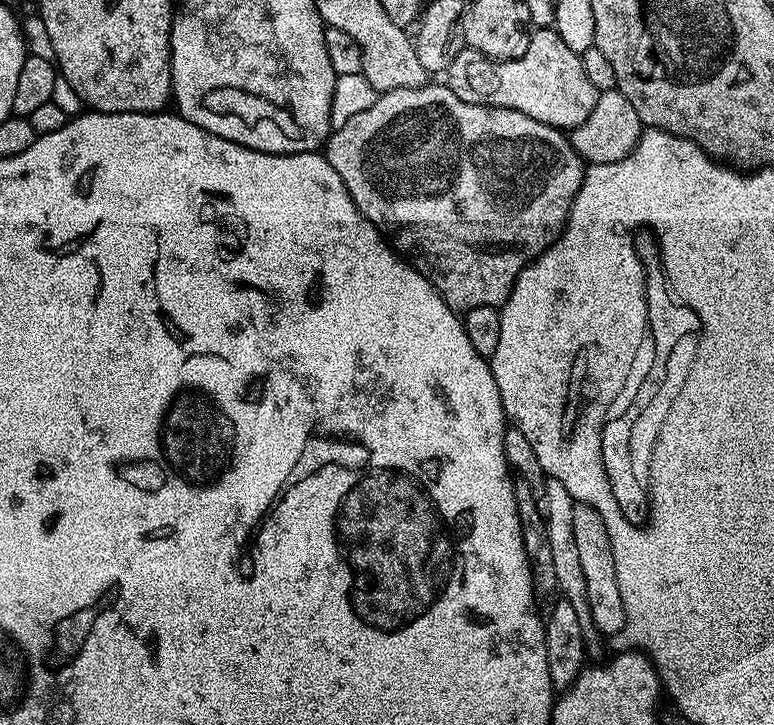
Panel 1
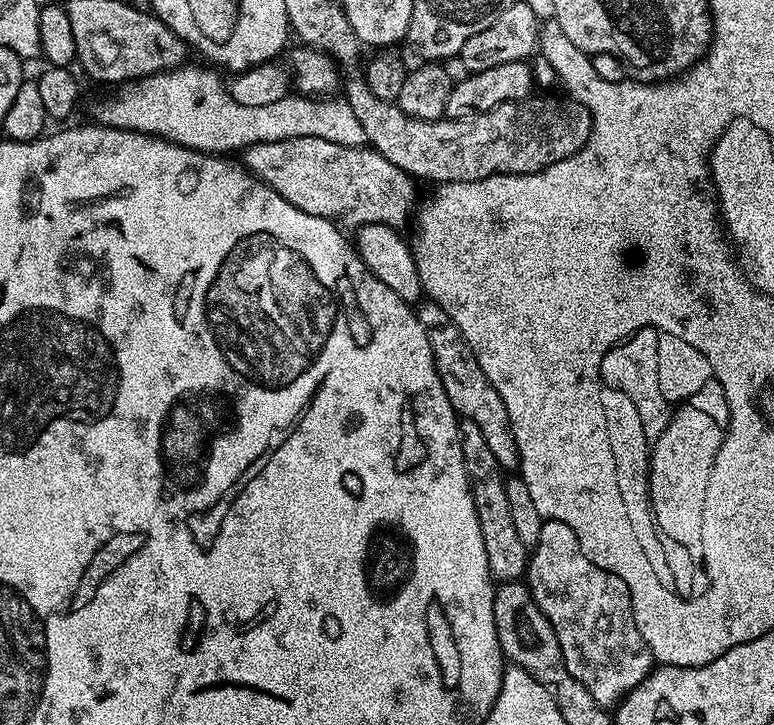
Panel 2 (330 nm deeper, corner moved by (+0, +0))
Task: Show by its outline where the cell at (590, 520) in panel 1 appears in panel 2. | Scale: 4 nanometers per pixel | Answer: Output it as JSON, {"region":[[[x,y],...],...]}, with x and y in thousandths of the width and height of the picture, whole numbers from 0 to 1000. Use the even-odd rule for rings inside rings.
{"region":[[[703,719],[700,737],[695,737],[695,748],[685,759],[680,804],[695,841],[705,847],[716,874],[721,874],[731,924],[767,957],[767,968],[789,978],[842,928],[842,899],[829,874],[824,874],[809,803],[798,792],[767,781],[752,764],[752,753],[747,753],[747,742],[731,720]],[[749,806],[755,806],[751,828]]]}

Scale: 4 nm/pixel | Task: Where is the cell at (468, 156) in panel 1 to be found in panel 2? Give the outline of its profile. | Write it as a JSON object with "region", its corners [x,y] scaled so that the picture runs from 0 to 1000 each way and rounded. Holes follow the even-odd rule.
{"region":[[[370,190],[364,196],[339,196],[315,206],[313,225],[332,248],[349,255],[354,263],[364,268],[364,273],[370,273],[370,279],[385,284],[385,290],[441,310],[492,309],[495,314],[517,317],[527,302],[534,302],[540,281],[539,250],[509,229],[509,223],[494,218],[494,212],[479,201],[453,204],[437,201],[437,196],[421,196],[421,190]]]}

